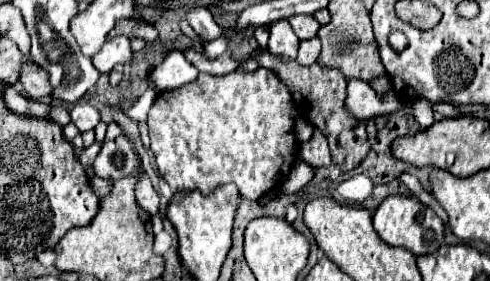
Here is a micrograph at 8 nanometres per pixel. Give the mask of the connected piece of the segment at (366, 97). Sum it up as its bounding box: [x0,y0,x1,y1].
[345,78,403,120]

